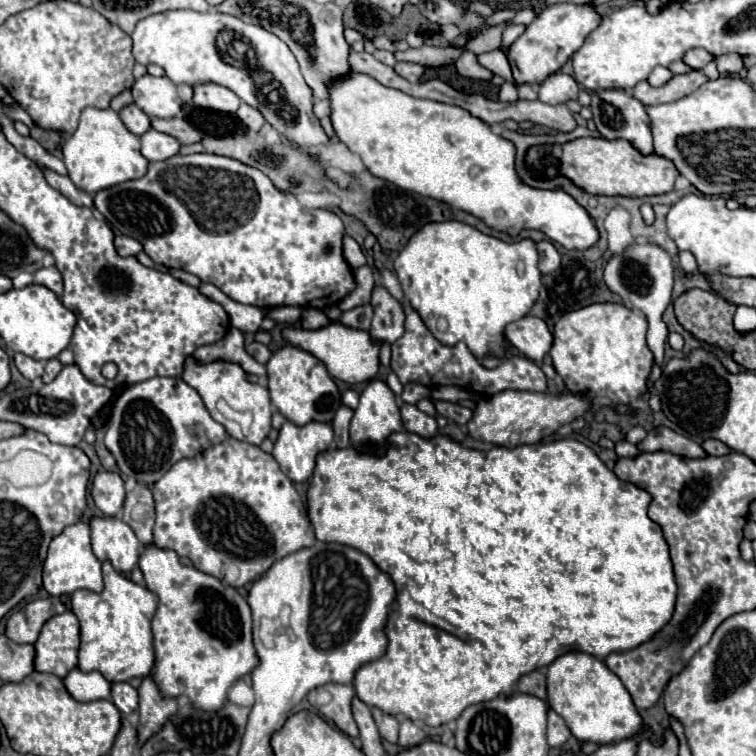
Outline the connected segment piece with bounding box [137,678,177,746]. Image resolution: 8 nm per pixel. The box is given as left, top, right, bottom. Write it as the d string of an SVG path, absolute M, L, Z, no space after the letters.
M145 678L139 686L139 722L137 740L143 746L153 734L157 734L165 722L177 712L177 700L163 700L151 678Z

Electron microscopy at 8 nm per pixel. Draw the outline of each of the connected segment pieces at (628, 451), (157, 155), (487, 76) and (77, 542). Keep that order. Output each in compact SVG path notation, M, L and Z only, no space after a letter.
M627 440L617 442L617 444L615 444L615 452L617 452L619 456L627 456L627 458L635 458L635 456L639 456L639 454L641 454L641 450L639 450L637 446L629 444Z
M153 128L141 136L141 152L147 156L147 160L167 160L179 152L181 144L163 132L155 132Z
M465 50L459 60L455 62L457 66L457 72L461 76L467 76L467 78L475 78L475 80L491 80L493 78L493 72L483 68L479 62L477 62L477 54L473 54L471 50Z
M77 522L67 526L59 536L55 536L49 544L49 554L43 564L43 588L51 596L61 594L73 594L75 590L91 590L101 592L103 590L103 576L101 576L101 562L95 558L91 550L91 530L89 524Z

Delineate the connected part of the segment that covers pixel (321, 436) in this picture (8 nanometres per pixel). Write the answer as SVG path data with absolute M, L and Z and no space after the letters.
M285 422L279 430L273 458L291 482L307 482L313 476L317 454L329 450L331 442L331 424L309 422L305 426L295 426Z

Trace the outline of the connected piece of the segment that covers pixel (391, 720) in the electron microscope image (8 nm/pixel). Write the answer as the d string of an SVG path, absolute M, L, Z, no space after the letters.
M373 708L373 720L379 728L379 734L383 740L387 742L397 742L397 734L399 734L399 722L395 716L383 714L379 708Z

